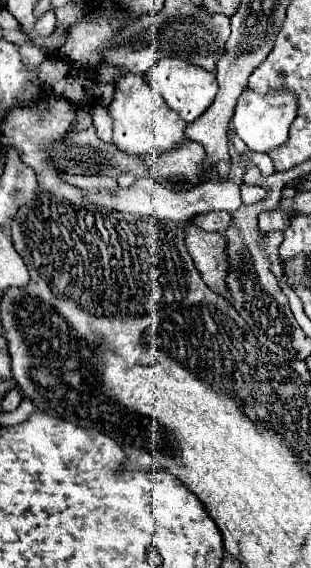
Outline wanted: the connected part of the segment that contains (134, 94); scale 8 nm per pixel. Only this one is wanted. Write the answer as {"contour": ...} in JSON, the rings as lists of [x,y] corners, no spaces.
{"contour":[[[123,75],[123,77],[119,77],[117,83],[115,83],[113,101],[107,109],[109,109],[109,115],[113,119],[113,141],[115,141],[117,149],[127,153],[127,155],[159,157],[159,155],[165,155],[165,153],[173,151],[179,143],[185,141],[183,129],[187,127],[187,123],[175,111],[171,111],[167,107],[167,103],[163,103],[161,95],[155,95],[155,91],[151,91],[151,87],[147,87],[147,83],[143,83],[143,75]]]}

